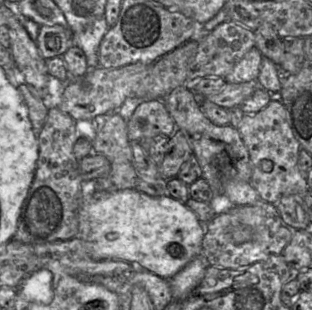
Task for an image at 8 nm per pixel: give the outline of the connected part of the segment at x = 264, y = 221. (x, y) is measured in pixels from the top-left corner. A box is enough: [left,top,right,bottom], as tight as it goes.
[202,200,296,269]

